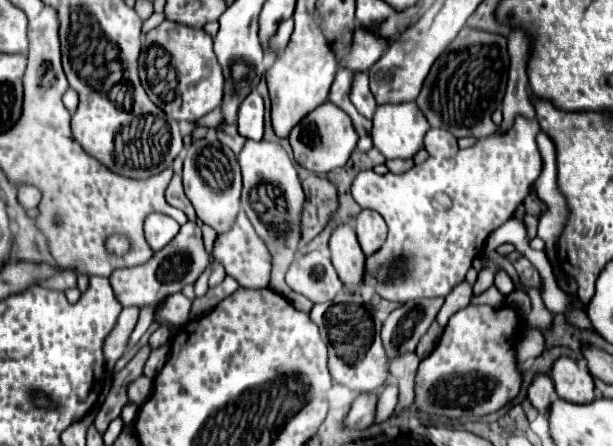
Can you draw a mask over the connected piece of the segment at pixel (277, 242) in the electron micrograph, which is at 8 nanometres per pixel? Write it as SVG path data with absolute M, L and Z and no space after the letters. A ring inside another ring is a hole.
M247 140L237 158L243 172L243 210L253 228L265 240L267 248L271 248L271 256L275 260L275 272L271 272L269 288L281 296L289 296L291 288L285 282L285 272L299 246L299 208L303 208L305 200L295 164L279 142L267 140Z

